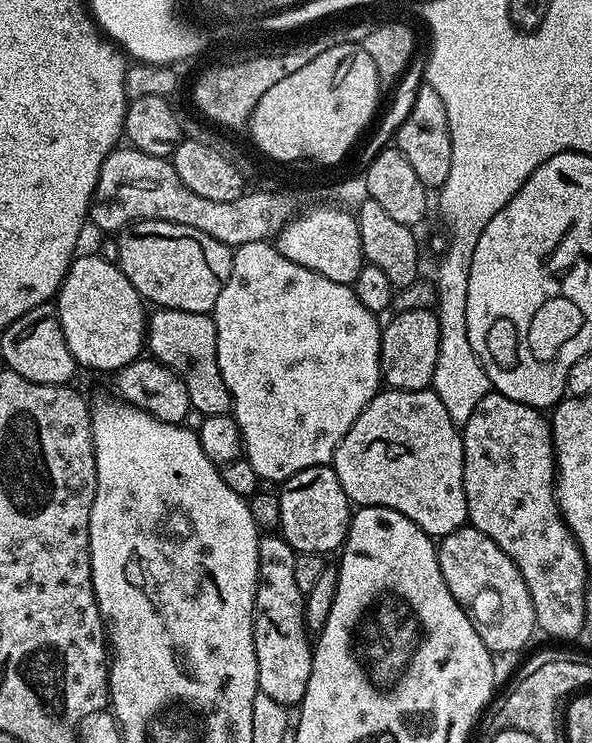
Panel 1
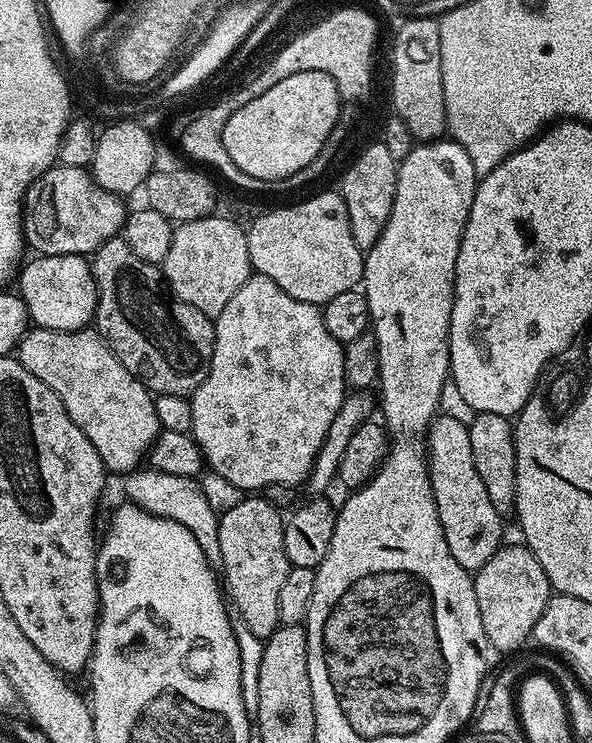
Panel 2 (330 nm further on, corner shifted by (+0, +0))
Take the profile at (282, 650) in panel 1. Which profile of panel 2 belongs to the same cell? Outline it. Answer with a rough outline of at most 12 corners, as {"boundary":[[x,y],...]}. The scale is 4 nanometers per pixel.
{"boundary":[[248,494],[219,522],[220,568],[239,623],[281,625],[290,567],[281,509]]}

